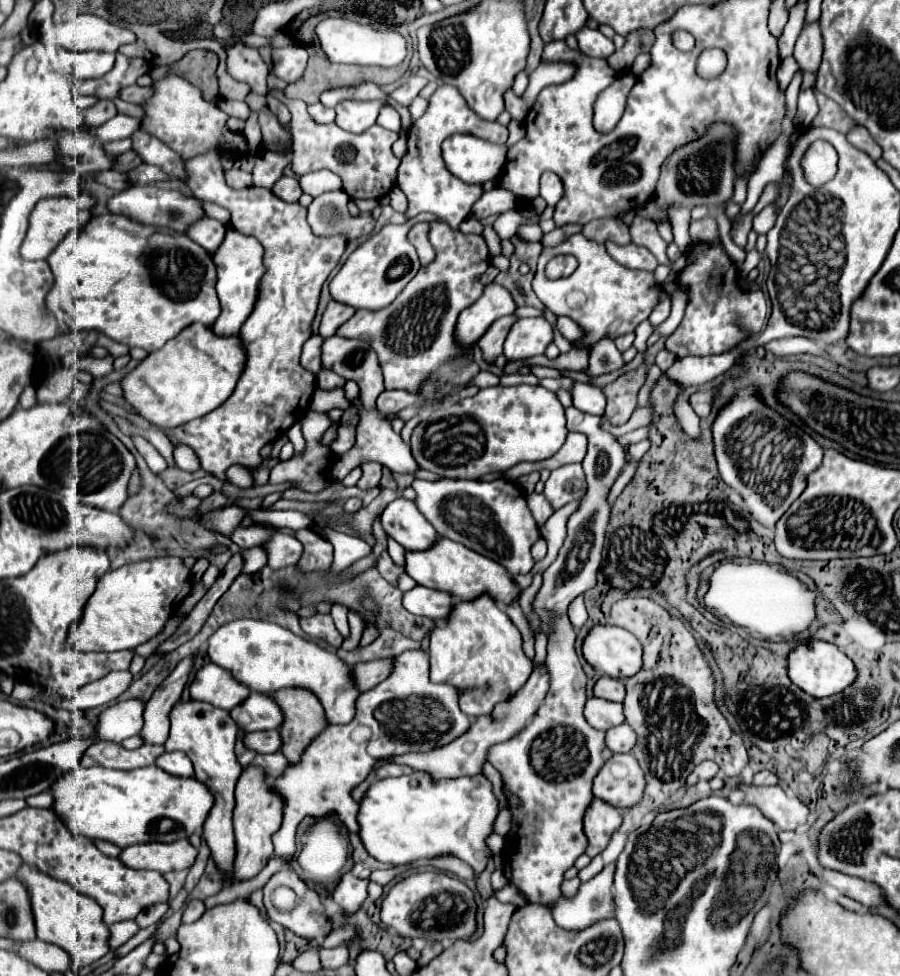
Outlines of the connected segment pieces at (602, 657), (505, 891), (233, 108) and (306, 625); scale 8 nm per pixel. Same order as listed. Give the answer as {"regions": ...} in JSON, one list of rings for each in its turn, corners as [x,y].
{"regions":[[[[596,625],[582,645],[586,661],[602,675],[630,679],[642,669],[642,643],[616,625]]],[[[510,882],[501,890],[494,891],[493,896],[502,903],[511,903],[514,904],[516,907],[522,907],[526,904],[526,900],[523,894],[519,890],[518,895],[518,888]]],[[[222,99],[220,103],[220,109],[226,111],[230,117],[240,117],[240,119],[248,119],[250,117],[250,109],[244,101],[228,101],[228,99]]],[[[312,615],[312,617],[306,617],[306,619],[300,619],[300,627],[306,635],[310,637],[320,637],[320,639],[326,639],[330,645],[336,645],[340,647],[344,637],[338,633],[334,621],[330,615]]]]}

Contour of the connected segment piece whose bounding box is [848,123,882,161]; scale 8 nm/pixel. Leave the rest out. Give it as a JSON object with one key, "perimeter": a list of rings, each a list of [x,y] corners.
{"perimeter":[[[854,123],[854,125],[850,127],[850,131],[848,131],[848,141],[850,141],[854,147],[858,147],[860,151],[868,153],[870,159],[874,159],[874,161],[880,159],[880,155],[882,155],[880,147],[874,143],[872,135],[868,133],[868,129],[862,127],[862,125],[858,125],[858,123]]]}

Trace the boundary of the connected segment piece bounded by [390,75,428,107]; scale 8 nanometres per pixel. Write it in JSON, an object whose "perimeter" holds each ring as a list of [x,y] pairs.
{"perimeter":[[[410,75],[410,79],[408,79],[402,87],[398,87],[390,97],[392,97],[398,105],[402,105],[402,107],[410,107],[410,103],[414,101],[414,97],[420,93],[420,89],[422,89],[426,83],[428,83],[428,81],[422,79],[422,77],[418,77],[418,75]]]}

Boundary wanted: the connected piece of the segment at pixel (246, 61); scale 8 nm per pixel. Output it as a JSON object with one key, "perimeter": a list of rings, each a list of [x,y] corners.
{"perimeter":[[[242,43],[232,45],[228,49],[228,71],[240,81],[248,81],[252,91],[260,95],[266,93],[268,67],[256,49],[246,47]]]}

